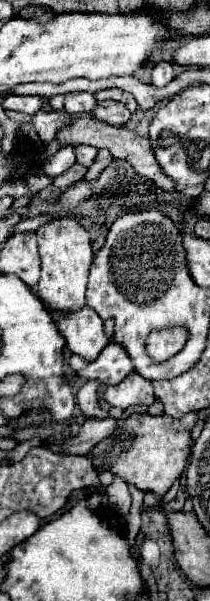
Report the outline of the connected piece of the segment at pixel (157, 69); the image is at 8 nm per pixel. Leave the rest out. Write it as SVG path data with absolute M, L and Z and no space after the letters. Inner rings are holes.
M162 61L152 67L152 85L154 87L166 87L174 79L174 69L170 63Z

